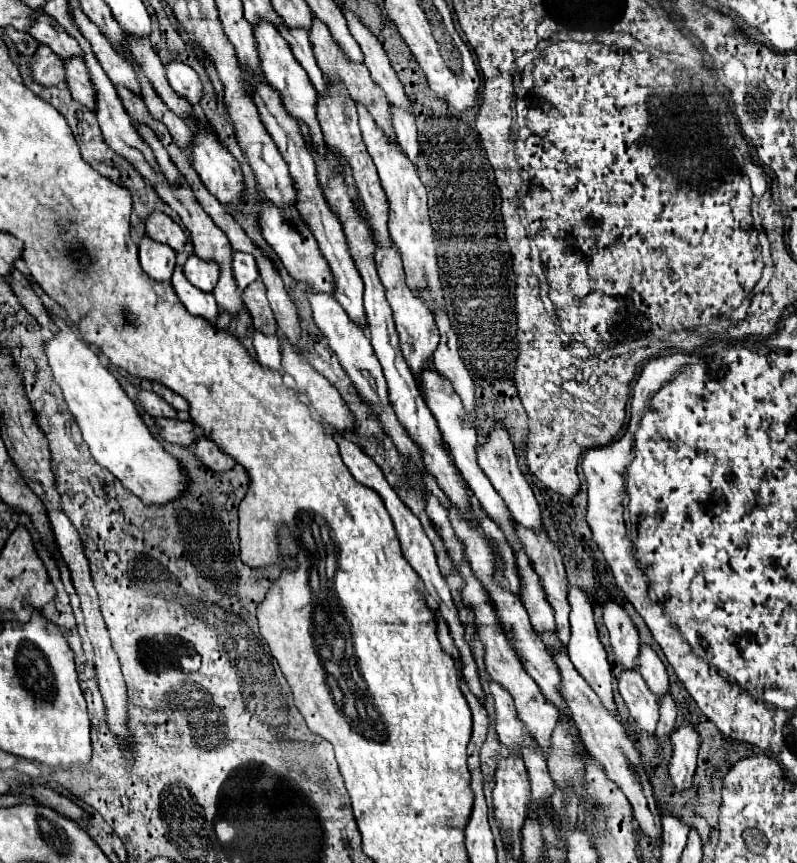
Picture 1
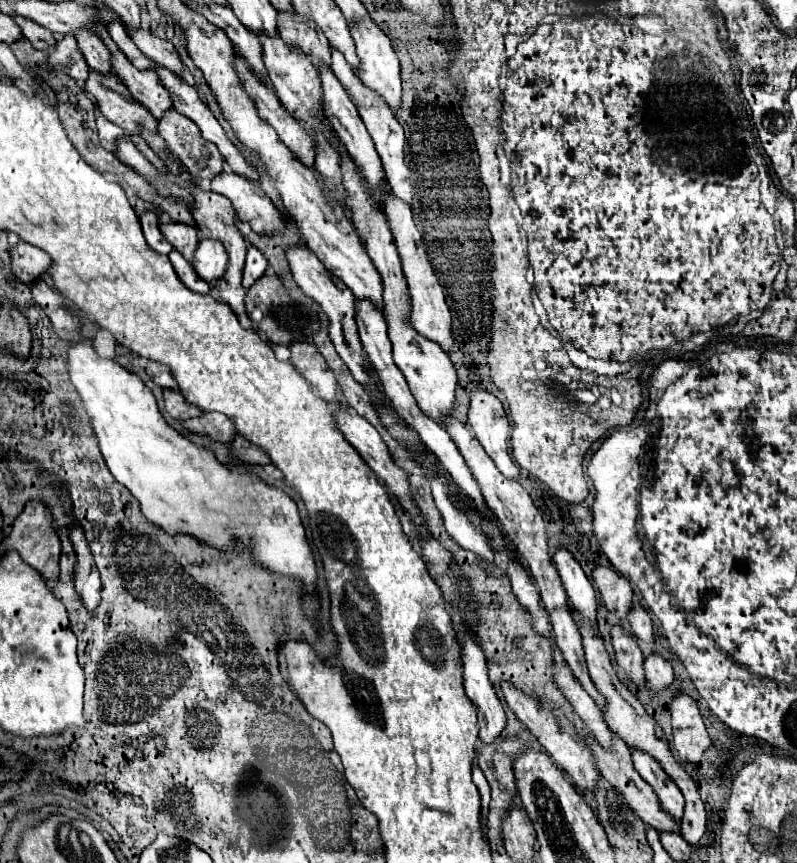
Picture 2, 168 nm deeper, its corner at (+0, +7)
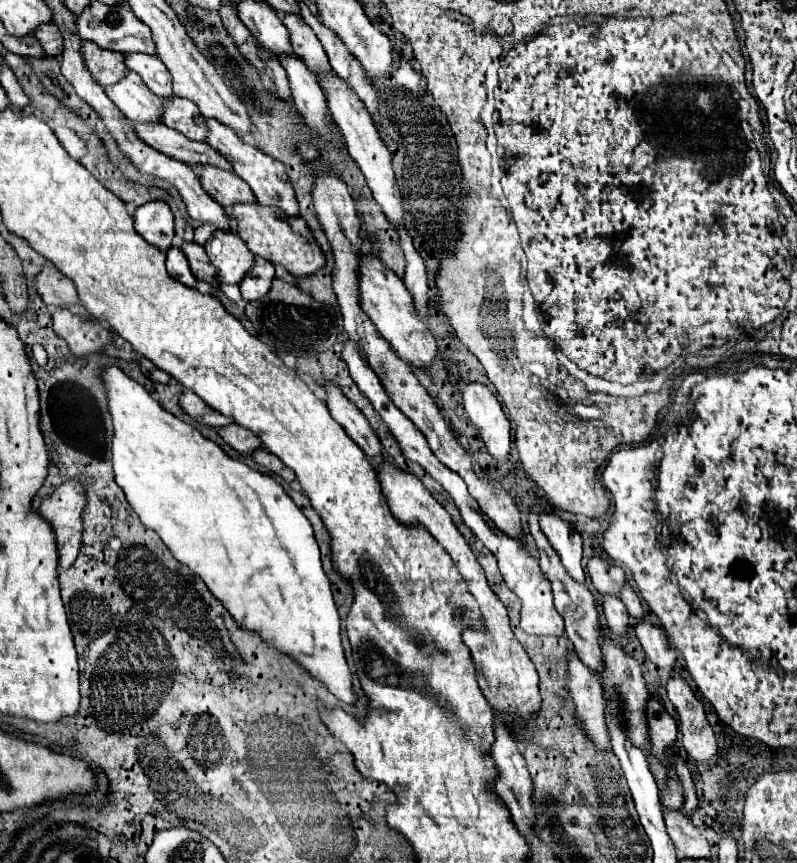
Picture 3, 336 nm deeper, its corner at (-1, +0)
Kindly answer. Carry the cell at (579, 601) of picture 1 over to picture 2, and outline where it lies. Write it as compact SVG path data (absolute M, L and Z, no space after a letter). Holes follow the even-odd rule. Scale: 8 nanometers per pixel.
M558 546L552 556L554 564L558 564L558 574L574 608L586 618L596 620L596 592L590 580L586 578L580 562L572 556L572 552L568 552L562 546Z

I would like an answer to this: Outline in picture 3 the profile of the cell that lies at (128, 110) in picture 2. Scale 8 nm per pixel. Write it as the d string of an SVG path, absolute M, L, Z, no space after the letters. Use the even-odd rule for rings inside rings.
M131 121L135 133L139 135L139 139L143 139L145 145L171 155L173 159L197 165L197 163L211 163L223 169L231 171L231 165L227 163L227 159L223 159L223 155L219 155L215 149L207 147L205 141L193 141L185 135L181 135L179 131L169 129L163 123L135 123Z

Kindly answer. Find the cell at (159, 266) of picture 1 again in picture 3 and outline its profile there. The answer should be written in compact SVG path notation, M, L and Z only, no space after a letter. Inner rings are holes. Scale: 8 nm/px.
M151 201L141 205L135 215L135 229L141 237L157 247L159 251L169 251L173 243L173 213L167 203Z

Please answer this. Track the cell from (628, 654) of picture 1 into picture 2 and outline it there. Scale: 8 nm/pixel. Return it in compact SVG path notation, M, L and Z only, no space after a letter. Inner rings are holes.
M596 566L592 570L592 578L594 578L596 588L602 594L604 606L612 614L626 620L626 616L630 612L630 606L632 606L630 582L620 572L616 572L616 570L608 568L608 566Z

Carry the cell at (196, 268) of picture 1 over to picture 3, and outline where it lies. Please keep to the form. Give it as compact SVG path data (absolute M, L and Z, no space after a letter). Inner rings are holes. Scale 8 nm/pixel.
M215 231L205 243L205 251L211 265L217 269L219 285L239 283L249 271L249 267L253 267L253 253L233 231L231 235Z

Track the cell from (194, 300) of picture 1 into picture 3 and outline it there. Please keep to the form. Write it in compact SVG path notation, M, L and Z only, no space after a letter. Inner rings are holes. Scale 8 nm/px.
M171 247L171 251L167 251L167 271L173 279L181 281L187 287L197 285L197 279L193 277L193 273L189 269L189 263L187 263L187 259L185 259L185 255L179 247Z

